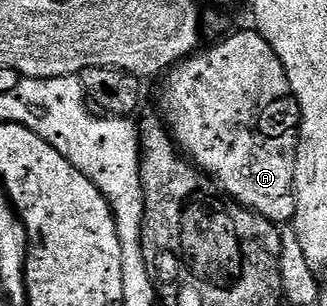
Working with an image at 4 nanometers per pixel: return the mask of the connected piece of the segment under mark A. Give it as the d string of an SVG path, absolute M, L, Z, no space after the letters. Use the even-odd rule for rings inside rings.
M250 30L239 31L221 40L216 47L208 51L200 50L170 68L169 74L162 80L163 100L159 103L163 110L161 119L176 148L204 176L211 178L212 175L220 183L218 186L231 194L228 196L234 202L256 211L270 223L287 225L295 217L299 106L277 53L258 30Z

